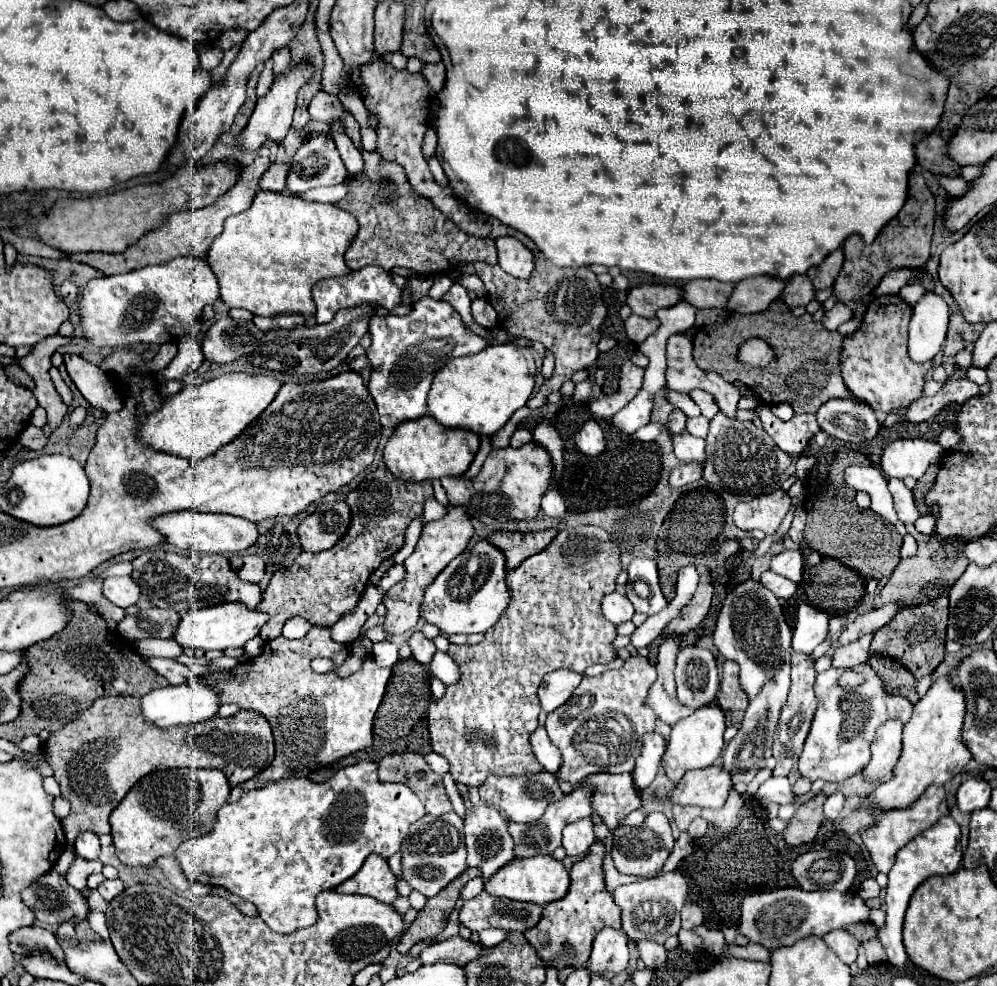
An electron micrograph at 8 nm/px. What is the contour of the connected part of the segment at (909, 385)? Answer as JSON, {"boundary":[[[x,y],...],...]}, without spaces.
{"boundary":[[[879,296],[867,306],[863,322],[857,332],[843,338],[841,374],[849,392],[871,404],[873,410],[893,412],[909,406],[923,396],[925,374],[931,362],[917,364],[907,354],[907,324],[911,320],[911,306],[899,296]]]}

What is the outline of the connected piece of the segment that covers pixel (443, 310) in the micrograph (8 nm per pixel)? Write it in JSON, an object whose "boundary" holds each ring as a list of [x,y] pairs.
{"boundary":[[[429,296],[419,300],[407,316],[373,316],[369,332],[373,342],[367,352],[371,362],[367,388],[377,404],[381,426],[385,428],[395,428],[405,420],[417,420],[427,414],[427,392],[433,384],[433,376],[447,364],[455,346],[457,356],[479,352],[489,346],[485,338],[469,332],[461,316],[457,316],[449,304]]]}

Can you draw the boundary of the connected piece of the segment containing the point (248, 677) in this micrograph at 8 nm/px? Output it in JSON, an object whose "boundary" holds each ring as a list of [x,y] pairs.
{"boundary":[[[313,626],[301,640],[289,640],[283,636],[269,640],[259,658],[237,664],[231,670],[213,670],[207,666],[209,672],[227,672],[231,676],[225,682],[217,682],[213,678],[207,682],[211,688],[221,692],[221,704],[233,702],[243,710],[257,710],[271,724],[275,738],[275,760],[253,780],[231,788],[229,802],[237,802],[241,794],[251,788],[261,788],[261,784],[267,784],[269,780],[307,776],[313,770],[373,744],[373,716],[391,678],[391,668],[379,668],[373,656],[365,656],[355,674],[339,678],[335,672],[313,672],[309,664],[317,656],[331,658],[339,666],[351,656],[351,646],[331,640],[329,628]]]}

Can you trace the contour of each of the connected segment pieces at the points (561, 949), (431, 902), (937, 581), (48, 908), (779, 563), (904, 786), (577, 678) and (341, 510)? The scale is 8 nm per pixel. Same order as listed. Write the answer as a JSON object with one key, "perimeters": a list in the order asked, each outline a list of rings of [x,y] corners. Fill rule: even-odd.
{"perimeters":[[[[595,842],[589,848],[589,854],[575,862],[571,868],[571,888],[567,896],[559,902],[551,902],[543,908],[543,916],[537,926],[525,932],[529,944],[537,950],[545,968],[561,966],[563,960],[571,960],[571,966],[585,966],[589,960],[593,936],[601,932],[601,928],[621,928],[621,910],[613,902],[613,896],[605,890],[603,882],[603,852],[605,846]]],[[[467,868],[461,876],[457,876],[457,880],[453,880],[453,884],[447,884],[437,896],[429,898],[425,908],[419,910],[415,922],[409,926],[409,930],[405,934],[401,934],[397,950],[399,952],[407,952],[411,950],[417,942],[425,940],[425,938],[435,938],[437,934],[441,934],[441,930],[447,924],[447,918],[461,894],[461,888],[471,880],[481,876],[479,868]]],[[[906,524],[906,530],[908,534],[911,534],[915,538],[917,546],[919,546],[917,548],[917,554],[915,556],[909,556],[909,558],[903,558],[897,564],[897,568],[891,574],[889,582],[875,596],[873,608],[881,608],[887,602],[901,604],[899,610],[905,610],[905,608],[917,606],[917,604],[927,604],[929,600],[935,600],[937,596],[945,594],[961,578],[961,574],[969,566],[967,558],[963,556],[963,546],[967,544],[965,540],[961,540],[961,538],[953,540],[953,538],[949,538],[949,540],[941,542],[935,534],[933,536],[919,534],[914,524]]],[[[55,870],[41,876],[21,892],[23,902],[33,910],[35,918],[45,924],[79,924],[85,920],[89,906],[79,890],[67,884]],[[75,916],[75,918],[73,918]]],[[[783,550],[769,560],[769,570],[775,574],[781,574],[793,582],[801,580],[801,570],[803,570],[803,556],[799,550]]],[[[941,676],[937,682],[931,684],[929,692],[915,704],[913,716],[903,728],[903,752],[893,768],[893,778],[877,786],[877,790],[873,790],[861,800],[859,808],[855,808],[849,816],[845,816],[839,822],[841,832],[845,836],[861,834],[875,824],[875,814],[889,812],[895,808],[909,808],[911,804],[915,804],[917,796],[921,796],[931,784],[941,786],[949,778],[959,774],[961,768],[971,760],[969,750],[961,742],[963,716],[963,694],[947,682],[947,676]]],[[[571,670],[549,672],[539,686],[539,702],[541,702],[543,712],[549,714],[557,710],[559,706],[563,706],[573,694],[573,690],[577,688],[577,684],[581,682],[581,678],[583,678],[581,674],[571,672]]],[[[347,502],[319,504],[297,528],[299,542],[305,552],[321,552],[333,548],[349,530],[351,508]]]]}

